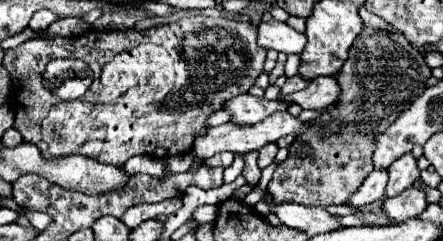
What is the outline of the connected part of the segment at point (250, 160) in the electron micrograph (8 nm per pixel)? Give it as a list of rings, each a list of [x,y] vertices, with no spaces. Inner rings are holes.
[[[251,151],[249,155],[243,155],[243,157],[245,157],[245,171],[243,171],[243,175],[245,175],[247,183],[257,185],[259,177],[261,177],[261,169],[257,167],[257,151]]]

